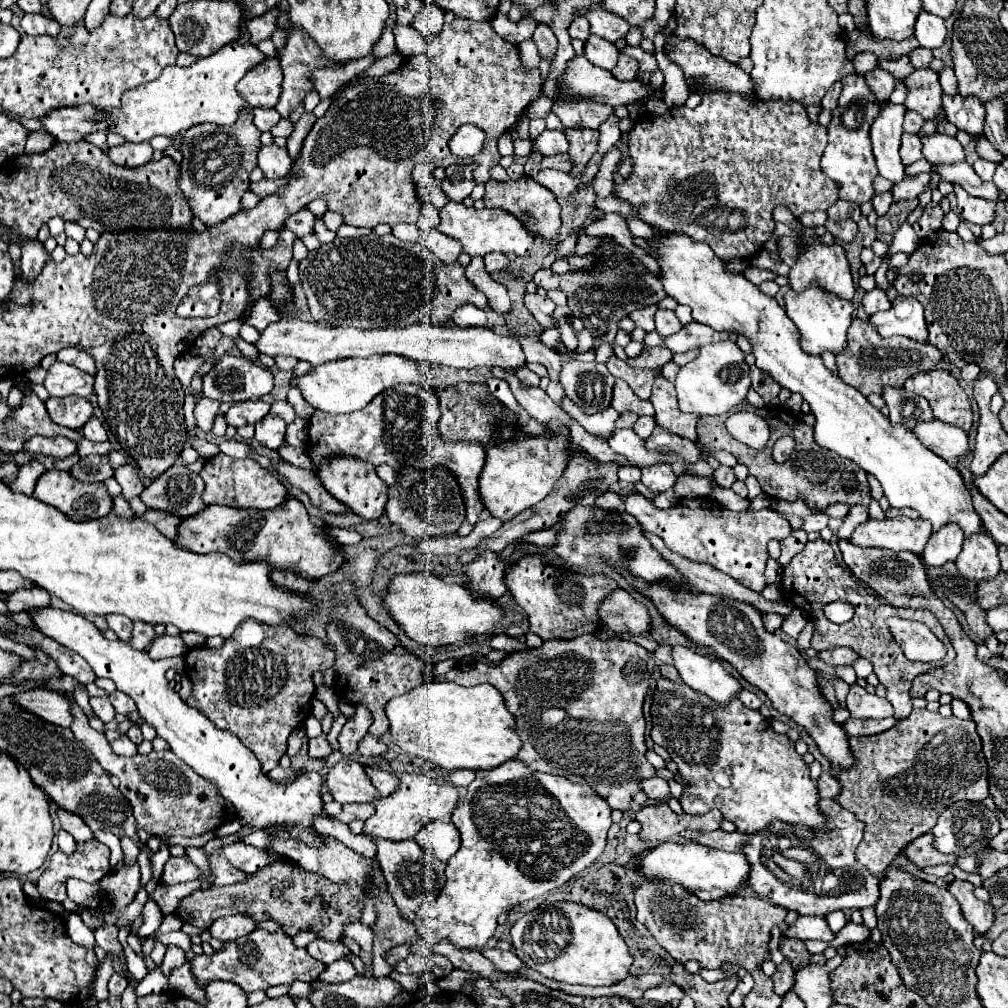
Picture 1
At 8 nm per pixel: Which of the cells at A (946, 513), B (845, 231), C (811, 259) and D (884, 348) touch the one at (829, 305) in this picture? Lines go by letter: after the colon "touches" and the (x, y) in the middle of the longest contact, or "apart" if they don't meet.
A: touches (799, 335)
B: apart
C: touches (822, 290)
D: touches (846, 338)

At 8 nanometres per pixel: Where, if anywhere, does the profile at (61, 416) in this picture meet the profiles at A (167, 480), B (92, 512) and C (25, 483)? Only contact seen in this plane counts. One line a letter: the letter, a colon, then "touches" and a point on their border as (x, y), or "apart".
A: apart
B: apart
C: apart

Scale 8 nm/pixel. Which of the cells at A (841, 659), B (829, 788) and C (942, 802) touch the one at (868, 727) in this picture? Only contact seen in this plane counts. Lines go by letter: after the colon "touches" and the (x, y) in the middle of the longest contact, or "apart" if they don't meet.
A: apart
B: apart
C: touches (876, 733)

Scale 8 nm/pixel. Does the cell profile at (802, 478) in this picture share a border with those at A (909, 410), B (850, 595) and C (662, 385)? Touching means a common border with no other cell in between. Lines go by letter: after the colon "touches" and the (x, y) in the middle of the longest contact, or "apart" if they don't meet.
A: apart
B: apart
C: touches (696, 428)

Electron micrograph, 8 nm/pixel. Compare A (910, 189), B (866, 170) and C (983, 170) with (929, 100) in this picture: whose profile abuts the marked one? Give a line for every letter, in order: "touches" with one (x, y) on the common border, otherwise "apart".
A: apart
B: apart
C: apart

